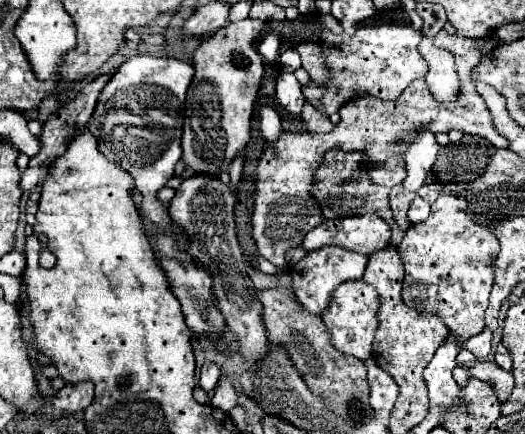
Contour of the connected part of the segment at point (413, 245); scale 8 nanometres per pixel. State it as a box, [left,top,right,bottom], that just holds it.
[397,196,499,342]

